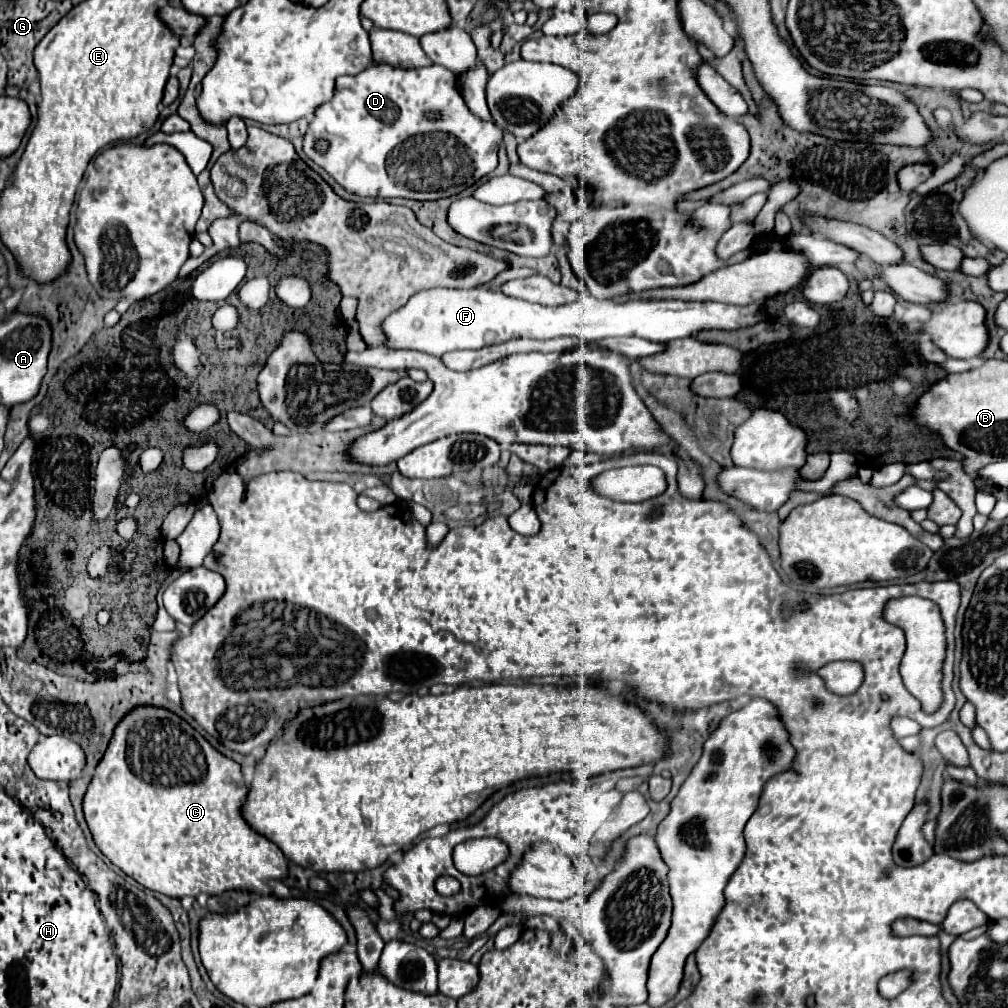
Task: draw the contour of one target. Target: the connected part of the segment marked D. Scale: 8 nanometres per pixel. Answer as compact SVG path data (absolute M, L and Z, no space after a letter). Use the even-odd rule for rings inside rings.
M377 64L363 74L343 76L337 80L335 98L315 112L315 120L303 140L305 154L323 166L345 190L359 196L371 198L413 198L413 200L439 200L461 194L463 190L475 186L483 176L491 174L499 160L497 152L503 142L503 130L495 122L485 122L477 118L465 104L459 88L457 76L443 66L427 68L393 68L389 64ZM317 140L327 142L327 150L317 150Z

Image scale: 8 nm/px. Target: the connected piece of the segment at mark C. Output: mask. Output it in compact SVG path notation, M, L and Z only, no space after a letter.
M145 706L143 710L135 710L135 714L129 714L129 718L123 718L123 722L119 722L119 726L115 728L115 738L111 738L111 746L107 748L107 752L105 752L103 760L99 762L99 766L95 768L95 778L91 780L91 786L87 788L87 794L85 794L85 800L83 800L83 812L85 812L89 830L95 838L95 842L97 842L99 850L117 868L121 868L127 876L131 876L133 880L137 880L141 886L145 886L149 890L161 892L169 898L183 898L183 896L197 898L201 892L209 894L209 896L219 896L227 890L243 890L243 892L261 894L261 896L275 896L269 882L287 878L289 868L287 868L285 856L281 854L277 844L273 844L271 840L267 840L261 834L253 832L245 824L245 820L241 818L241 802L243 802L245 794L247 794L247 784L243 782L241 766L237 762L233 762L231 758L219 754L199 732L195 732L185 720L181 720L173 712L163 710L163 708Z

